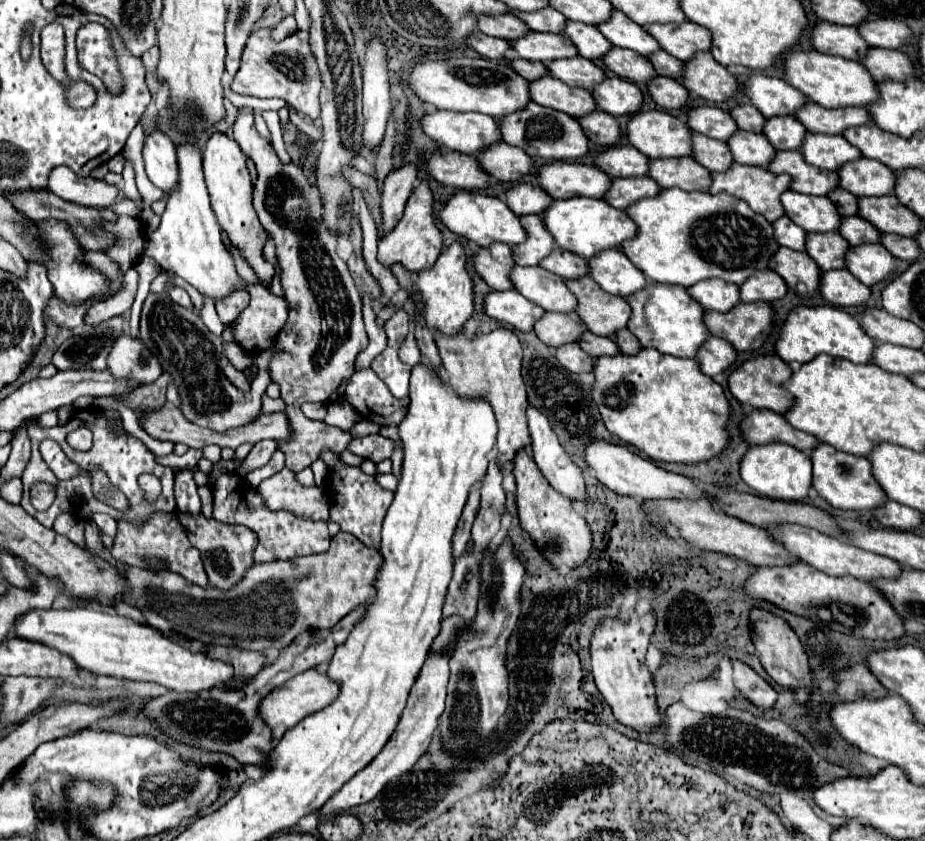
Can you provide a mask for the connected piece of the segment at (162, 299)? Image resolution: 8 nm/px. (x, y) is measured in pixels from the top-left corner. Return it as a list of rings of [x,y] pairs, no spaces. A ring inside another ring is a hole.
[[[149,294],[147,300],[143,302],[141,340],[149,344],[149,350],[153,350],[163,370],[171,374],[175,386],[179,388],[181,414],[189,422],[203,428],[211,428],[215,432],[225,432],[229,428],[245,426],[261,414],[261,396],[265,394],[271,382],[267,364],[269,358],[273,356],[273,350],[265,350],[265,354],[255,356],[259,376],[253,380],[251,390],[249,392],[237,390],[219,366],[221,338],[209,332],[201,316],[197,316],[189,308],[175,304],[167,294]]]

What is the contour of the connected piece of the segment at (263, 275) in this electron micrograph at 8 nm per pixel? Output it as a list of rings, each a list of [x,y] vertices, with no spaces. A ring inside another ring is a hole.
[[[213,134],[203,152],[203,172],[205,172],[205,184],[209,190],[209,198],[211,198],[211,208],[217,216],[221,230],[227,234],[229,244],[235,250],[239,250],[239,254],[253,268],[253,272],[261,280],[261,284],[265,288],[271,288],[271,280],[275,276],[275,266],[263,256],[263,246],[267,242],[267,234],[253,208],[253,182],[251,182],[251,174],[247,168],[247,160],[245,160],[241,148],[237,146],[237,142],[233,142],[225,134]]]

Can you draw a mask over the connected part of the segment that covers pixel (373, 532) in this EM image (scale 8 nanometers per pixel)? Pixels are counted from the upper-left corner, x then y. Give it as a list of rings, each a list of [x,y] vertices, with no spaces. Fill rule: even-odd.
[[[323,452],[321,460],[327,464],[327,468],[331,472],[329,482],[327,482],[327,490],[333,494],[329,520],[337,522],[343,532],[357,536],[365,546],[377,548],[379,542],[381,542],[381,524],[383,524],[383,518],[385,518],[385,514],[391,506],[393,492],[383,490],[375,482],[375,476],[367,476],[359,468],[343,464],[337,458],[337,454],[333,454],[333,452]]]

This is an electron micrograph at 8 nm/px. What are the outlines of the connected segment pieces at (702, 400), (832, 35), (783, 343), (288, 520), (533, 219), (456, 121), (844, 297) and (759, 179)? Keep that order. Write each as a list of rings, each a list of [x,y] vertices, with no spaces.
[[[641,348],[637,354],[599,356],[593,360],[593,392],[591,398],[603,418],[605,428],[627,444],[633,444],[653,460],[697,464],[717,456],[727,446],[727,416],[731,412],[723,388],[709,376],[701,374],[697,362],[691,358],[677,358],[661,354],[653,348]]]
[[[817,22],[809,34],[809,44],[821,54],[847,60],[859,60],[867,50],[865,40],[859,38],[855,26],[839,26],[831,22]]]
[[[795,306],[787,314],[779,338],[775,344],[775,352],[787,364],[791,362],[809,362],[817,354],[829,354],[835,358],[847,358],[851,362],[867,364],[873,354],[875,342],[861,330],[859,322],[847,314],[845,310],[837,310],[833,306]]]
[[[235,472],[221,474],[211,482],[211,492],[213,492],[213,518],[225,524],[243,524],[251,528],[259,544],[253,552],[253,562],[273,562],[273,560],[291,560],[297,556],[307,556],[307,554],[317,554],[325,552],[329,548],[331,536],[327,532],[327,522],[325,520],[309,520],[301,518],[289,510],[269,510],[259,496],[257,488],[253,488],[245,478],[241,478]]]
[[[527,214],[521,216],[521,226],[527,232],[525,242],[515,244],[513,260],[519,266],[537,266],[541,258],[545,258],[553,250],[553,238],[549,238],[549,232],[545,232],[545,226],[541,226],[541,216]]]
[[[435,110],[423,114],[419,124],[423,134],[427,134],[431,140],[463,154],[477,154],[481,146],[489,146],[489,142],[501,142],[495,120],[485,114]]]
[[[829,270],[821,272],[819,280],[821,296],[833,306],[861,306],[869,300],[871,290],[865,284],[859,284],[847,270]]]
[[[733,164],[729,170],[725,172],[713,172],[711,176],[711,186],[709,186],[709,194],[719,194],[719,192],[727,192],[731,196],[737,196],[741,200],[745,200],[753,212],[765,216],[769,222],[775,222],[777,218],[783,216],[781,210],[781,202],[779,196],[789,188],[789,174],[771,174],[765,168],[759,166],[743,166],[743,164]]]

